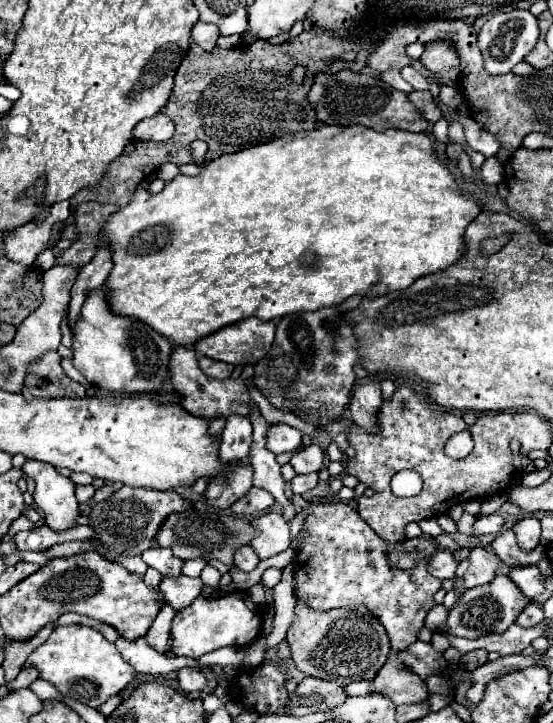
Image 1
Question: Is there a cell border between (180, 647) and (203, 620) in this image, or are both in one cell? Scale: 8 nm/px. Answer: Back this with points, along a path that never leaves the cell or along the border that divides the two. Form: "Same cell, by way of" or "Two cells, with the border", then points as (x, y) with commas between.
Same cell, by way of (195, 637)

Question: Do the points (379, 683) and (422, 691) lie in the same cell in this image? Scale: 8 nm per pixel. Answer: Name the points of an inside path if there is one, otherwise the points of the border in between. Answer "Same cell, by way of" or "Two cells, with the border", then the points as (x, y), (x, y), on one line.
Same cell, by way of (401, 685)

